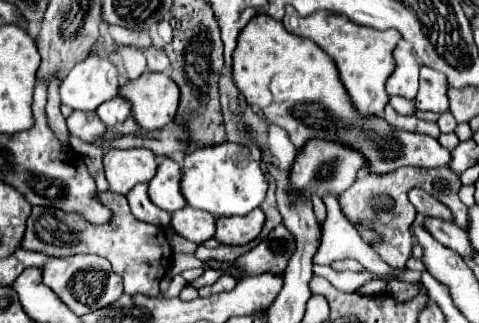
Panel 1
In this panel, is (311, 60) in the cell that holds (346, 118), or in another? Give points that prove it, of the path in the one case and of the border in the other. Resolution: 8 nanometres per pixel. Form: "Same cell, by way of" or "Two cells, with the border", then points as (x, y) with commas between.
Same cell, by way of (328, 85)

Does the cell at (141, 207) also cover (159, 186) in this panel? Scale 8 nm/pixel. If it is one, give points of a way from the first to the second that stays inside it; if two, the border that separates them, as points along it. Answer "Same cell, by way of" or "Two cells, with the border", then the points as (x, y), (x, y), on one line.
Two cells, with the border (148, 184), (147, 192), (149, 195), (149, 200), (152, 203), (154, 203), (156, 207), (159, 207), (160, 209), (163, 209), (165, 212), (171, 214)

